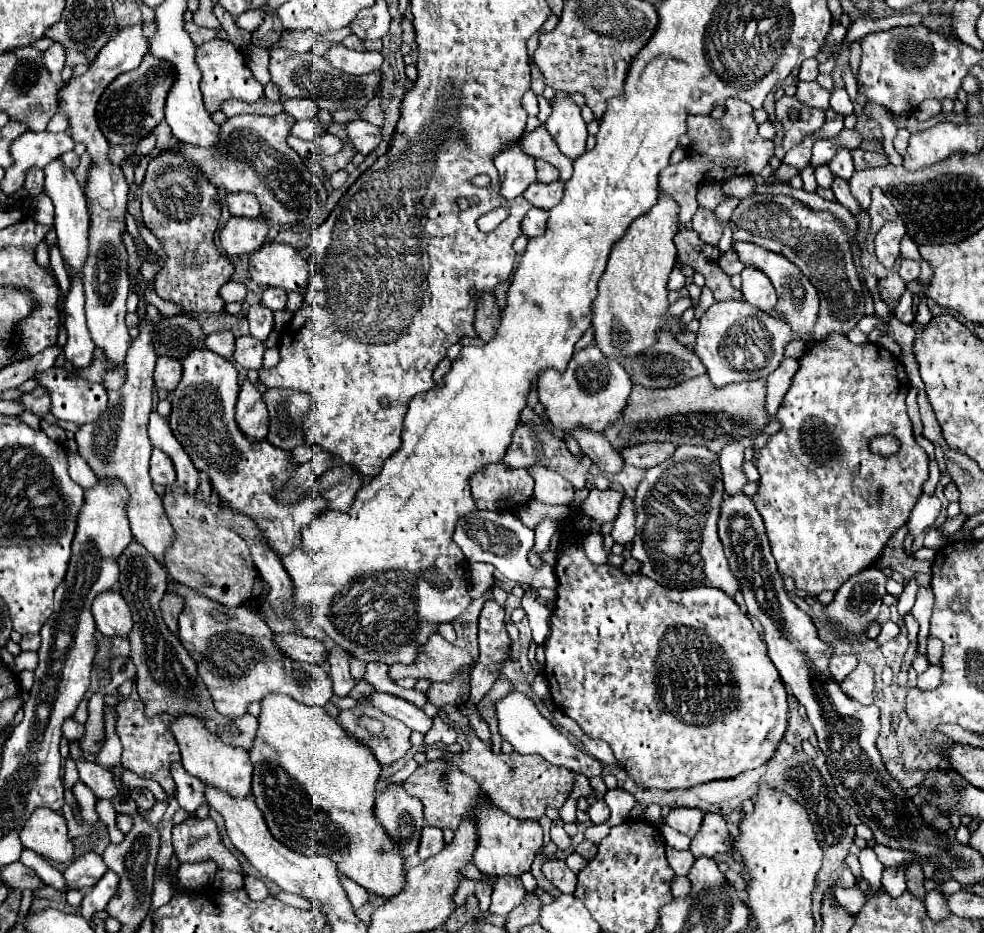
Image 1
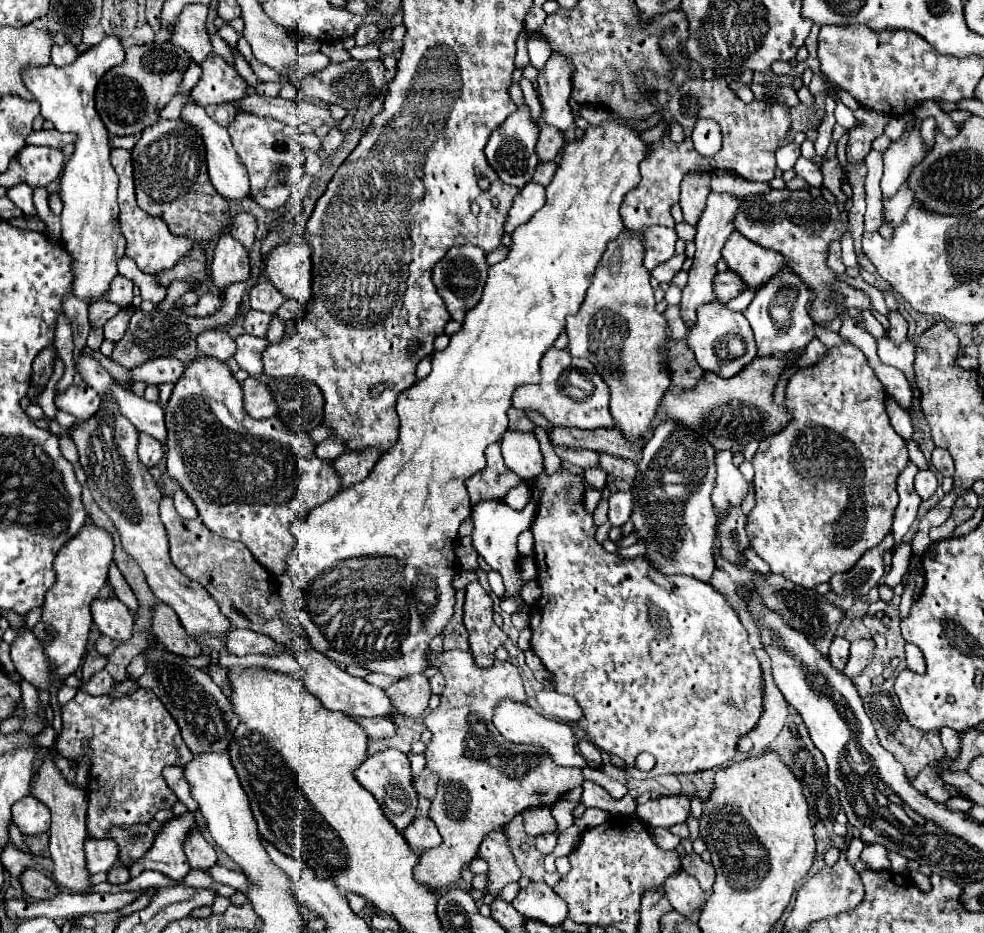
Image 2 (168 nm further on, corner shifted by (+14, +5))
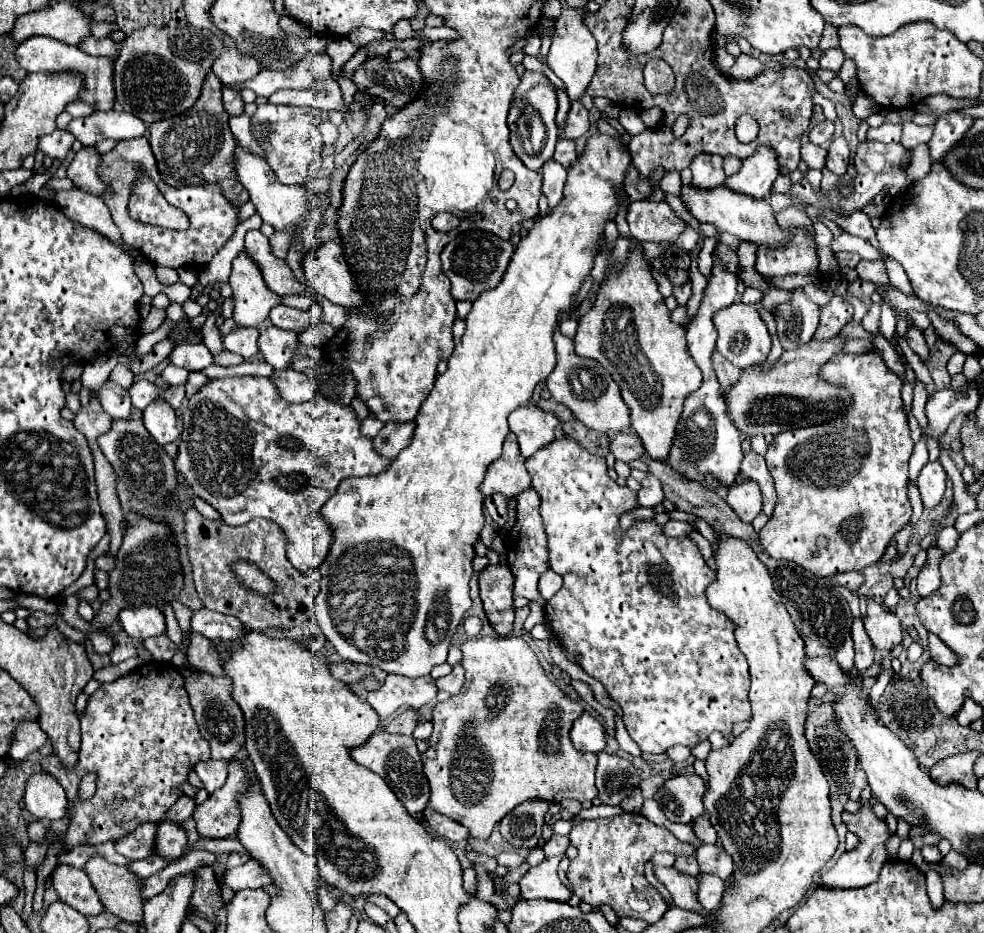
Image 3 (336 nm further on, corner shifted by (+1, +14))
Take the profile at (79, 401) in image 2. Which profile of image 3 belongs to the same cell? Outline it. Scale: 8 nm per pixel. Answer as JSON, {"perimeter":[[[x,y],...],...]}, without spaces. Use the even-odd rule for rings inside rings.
{"perimeter":[[[107,380],[101,384],[101,388],[95,392],[95,398],[101,402],[103,410],[111,416],[111,418],[129,418],[131,416],[131,400],[127,396],[127,390],[121,388],[119,384]]]}

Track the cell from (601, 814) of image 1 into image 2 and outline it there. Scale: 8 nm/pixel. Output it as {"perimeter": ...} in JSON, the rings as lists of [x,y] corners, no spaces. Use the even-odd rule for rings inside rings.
{"perimeter":[[[584,781],[582,789],[584,789],[582,803],[586,807],[598,807],[598,809],[608,811],[608,813],[632,813],[632,801],[628,801],[628,799],[614,801],[604,787],[600,787],[592,781]],[[618,803],[622,803],[622,807],[618,807]]]}

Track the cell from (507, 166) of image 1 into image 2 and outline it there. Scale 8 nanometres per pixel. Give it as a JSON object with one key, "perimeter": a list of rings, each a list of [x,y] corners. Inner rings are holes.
{"perimeter":[[[526,103],[518,105],[518,109],[490,135],[490,141],[486,145],[486,157],[488,163],[494,167],[494,171],[498,173],[498,177],[508,183],[514,185],[518,189],[522,189],[534,175],[534,169],[538,165],[538,155],[536,155],[536,143],[538,143],[538,127],[532,121],[530,115],[530,107]]]}

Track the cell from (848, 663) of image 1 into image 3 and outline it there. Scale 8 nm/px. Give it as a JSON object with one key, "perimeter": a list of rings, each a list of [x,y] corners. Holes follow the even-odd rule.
{"perimeter":[[[857,618],[851,628],[851,636],[855,642],[855,670],[863,672],[873,664],[873,644],[863,628],[863,620]]]}

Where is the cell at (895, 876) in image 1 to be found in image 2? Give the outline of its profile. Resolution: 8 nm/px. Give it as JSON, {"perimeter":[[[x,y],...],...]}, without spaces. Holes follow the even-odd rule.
{"perimeter":[[[868,843],[862,851],[862,861],[866,861],[872,871],[890,871],[890,859],[886,855],[886,847],[878,843]]]}

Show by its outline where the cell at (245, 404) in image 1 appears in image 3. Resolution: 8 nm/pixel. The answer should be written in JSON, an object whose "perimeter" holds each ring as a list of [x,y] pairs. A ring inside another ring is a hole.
{"perimeter":[[[275,370],[271,380],[277,386],[279,396],[289,402],[289,404],[299,404],[299,402],[307,402],[311,400],[313,392],[315,392],[315,380],[295,372],[295,370]]]}

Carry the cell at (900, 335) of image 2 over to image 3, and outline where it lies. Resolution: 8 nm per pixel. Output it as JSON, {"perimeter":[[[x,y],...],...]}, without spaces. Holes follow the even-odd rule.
{"perimeter":[[[909,326],[909,328],[907,328],[905,340],[907,340],[907,344],[911,346],[911,350],[913,350],[915,354],[919,354],[921,360],[927,360],[929,348],[927,348],[927,342],[925,342],[925,338],[923,338],[923,332],[921,332],[917,326]]]}

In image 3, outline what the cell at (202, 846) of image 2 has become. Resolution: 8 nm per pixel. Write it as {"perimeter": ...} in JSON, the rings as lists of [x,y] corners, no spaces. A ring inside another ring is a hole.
{"perimeter":[[[231,760],[225,784],[209,794],[209,798],[193,812],[201,838],[229,838],[235,834],[239,824],[239,812],[235,812],[235,796],[245,788],[245,782],[247,768],[237,760]]]}

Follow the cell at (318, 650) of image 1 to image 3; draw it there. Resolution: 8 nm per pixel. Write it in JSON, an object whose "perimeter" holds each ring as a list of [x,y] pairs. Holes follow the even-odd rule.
{"perimeter":[[[201,608],[191,616],[191,630],[203,634],[209,640],[235,642],[245,636],[247,626],[241,624],[241,620],[237,620],[235,616],[225,616],[225,614]]]}

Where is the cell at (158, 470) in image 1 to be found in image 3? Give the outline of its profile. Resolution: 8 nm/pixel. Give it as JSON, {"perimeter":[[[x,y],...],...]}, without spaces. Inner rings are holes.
{"perimeter":[[[157,400],[155,404],[149,404],[143,412],[143,422],[149,434],[155,438],[157,444],[165,446],[173,440],[179,438],[179,426],[177,426],[177,416],[163,404],[163,400]]]}

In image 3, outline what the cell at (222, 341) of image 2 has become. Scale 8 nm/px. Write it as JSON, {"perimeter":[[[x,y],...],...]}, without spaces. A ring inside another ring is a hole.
{"perimeter":[[[237,326],[227,336],[223,336],[221,342],[223,342],[225,350],[235,352],[235,354],[243,356],[245,360],[249,360],[249,358],[253,358],[259,352],[257,336],[259,336],[257,328],[239,328]]]}

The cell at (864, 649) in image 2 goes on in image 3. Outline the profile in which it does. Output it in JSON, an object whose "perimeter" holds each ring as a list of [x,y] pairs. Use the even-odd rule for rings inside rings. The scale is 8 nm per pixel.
{"perimeter":[[[867,598],[867,618],[865,618],[865,630],[873,642],[873,648],[891,652],[893,646],[897,646],[903,638],[901,634],[901,622],[899,618],[877,604],[873,598]]]}

